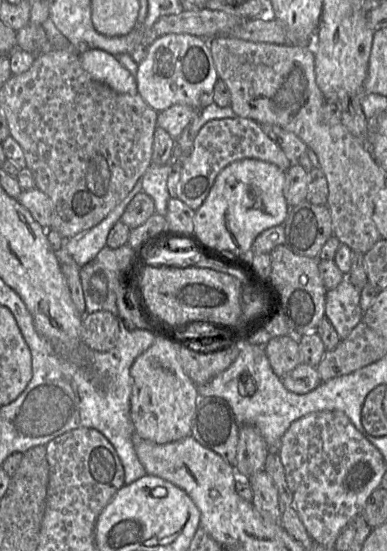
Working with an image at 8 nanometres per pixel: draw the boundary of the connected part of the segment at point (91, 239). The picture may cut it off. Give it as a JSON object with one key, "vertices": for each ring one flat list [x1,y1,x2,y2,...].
{"vertices":[[139,179,126,198,99,224,64,241,63,248,71,255,79,267,94,259,100,250,106,246,106,240,111,228,120,220,129,202,141,191,142,180]]}

